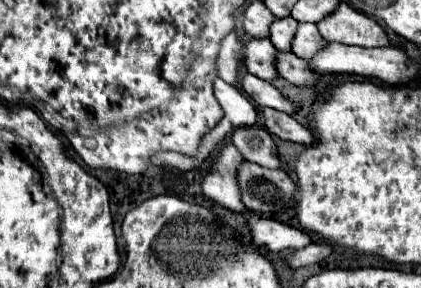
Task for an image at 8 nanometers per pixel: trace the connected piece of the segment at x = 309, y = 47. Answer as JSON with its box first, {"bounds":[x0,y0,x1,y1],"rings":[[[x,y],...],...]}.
{"bounds":[291,23,327,59],"rings":[[[299,23],[293,43],[291,43],[291,51],[301,59],[309,59],[309,57],[313,57],[313,53],[317,49],[321,49],[325,45],[327,43],[323,41],[323,37],[319,35],[319,31],[313,23]]]}

